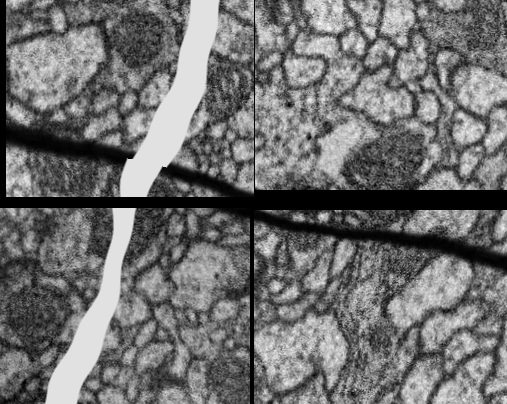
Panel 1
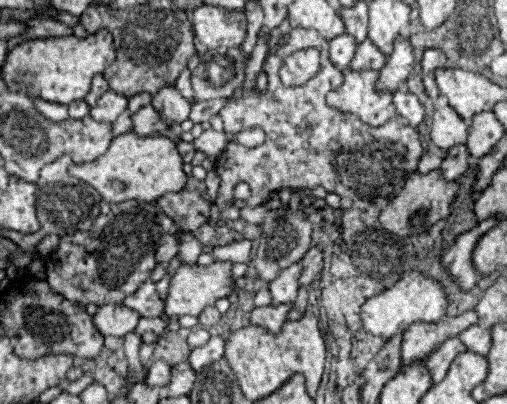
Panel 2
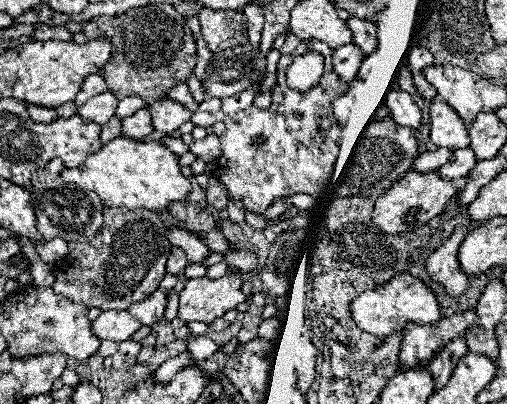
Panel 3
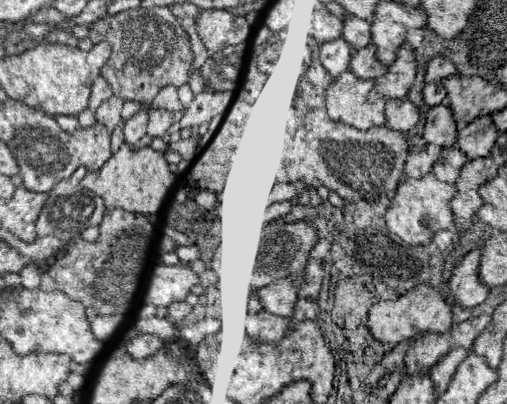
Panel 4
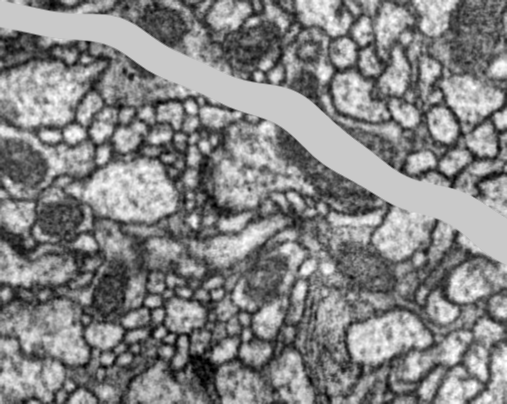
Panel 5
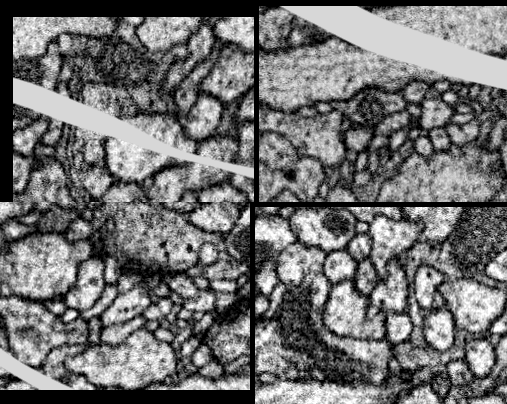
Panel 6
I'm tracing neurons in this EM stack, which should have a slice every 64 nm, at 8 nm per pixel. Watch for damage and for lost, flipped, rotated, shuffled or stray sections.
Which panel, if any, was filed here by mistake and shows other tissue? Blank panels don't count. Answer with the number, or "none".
none

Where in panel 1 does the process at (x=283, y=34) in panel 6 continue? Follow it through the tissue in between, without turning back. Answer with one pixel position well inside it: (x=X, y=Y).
(x=10, y=180)

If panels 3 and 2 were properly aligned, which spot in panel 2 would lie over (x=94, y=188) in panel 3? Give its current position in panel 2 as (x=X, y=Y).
(x=97, y=185)

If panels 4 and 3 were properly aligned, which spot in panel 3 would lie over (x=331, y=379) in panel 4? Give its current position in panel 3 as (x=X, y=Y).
(x=312, y=371)

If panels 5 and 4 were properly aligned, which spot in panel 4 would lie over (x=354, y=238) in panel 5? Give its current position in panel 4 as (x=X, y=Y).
(x=367, y=225)

